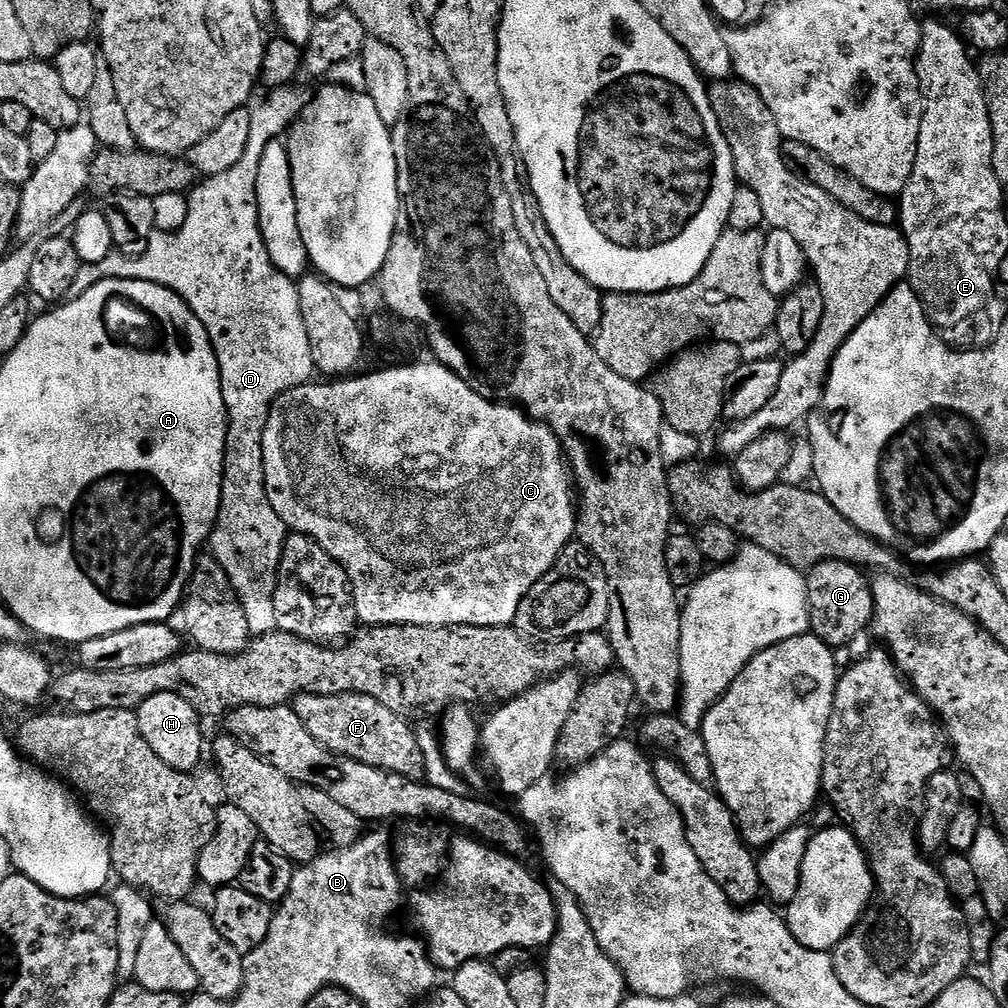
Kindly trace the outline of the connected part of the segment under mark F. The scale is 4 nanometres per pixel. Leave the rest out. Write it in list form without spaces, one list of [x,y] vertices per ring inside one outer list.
[[[306,694],[297,696],[294,707],[306,730],[336,755],[348,756],[366,766],[378,767],[396,775],[419,777],[424,756],[420,753],[420,740],[411,723],[394,714],[382,702],[366,694]]]

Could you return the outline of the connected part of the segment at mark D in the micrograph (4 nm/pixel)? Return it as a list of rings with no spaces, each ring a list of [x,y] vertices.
[[[291,87],[274,88],[257,108],[251,109],[250,142],[236,165],[226,174],[201,179],[187,193],[188,213],[186,222],[176,232],[155,231],[148,237],[139,254],[125,254],[119,250],[109,252],[102,262],[81,264],[78,278],[74,278],[73,293],[90,290],[103,280],[145,280],[174,290],[190,306],[190,310],[206,326],[206,334],[216,351],[220,367],[223,402],[227,410],[228,432],[224,455],[224,478],[220,513],[210,537],[210,552],[216,557],[222,570],[232,583],[236,597],[242,602],[246,618],[250,622],[253,637],[277,631],[274,618],[274,590],[276,573],[284,553],[286,529],[282,518],[274,514],[264,485],[264,455],[262,442],[264,432],[272,419],[272,404],[285,392],[309,383],[316,372],[316,363],[310,350],[310,338],[306,334],[306,322],[302,322],[302,310],[298,302],[298,287],[293,277],[284,276],[270,262],[270,254],[260,233],[258,218],[258,168],[262,166],[262,154],[272,140],[280,140],[294,123]]]

